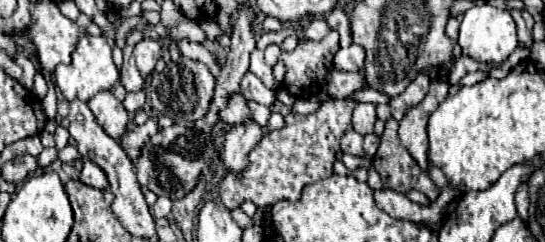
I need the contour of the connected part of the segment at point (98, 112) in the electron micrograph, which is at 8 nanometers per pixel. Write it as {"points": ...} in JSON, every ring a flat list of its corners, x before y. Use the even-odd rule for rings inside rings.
{"points":[[102,90,94,98,90,98,88,108,96,116,96,122,106,130,106,134,110,134,114,140,120,140,128,124,128,112,124,110,122,102,116,100,108,90]]}

